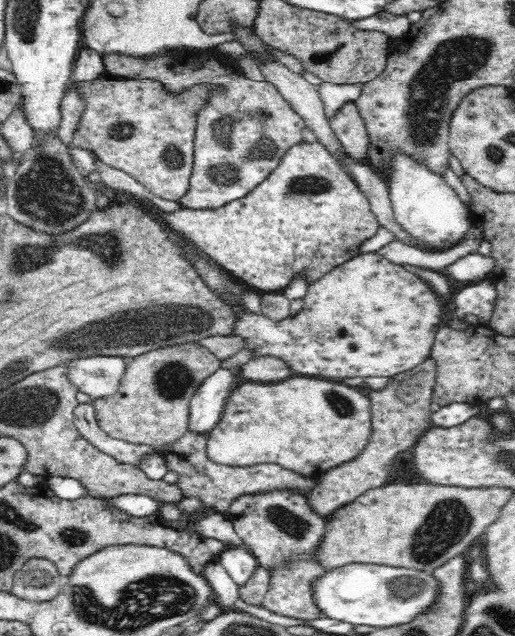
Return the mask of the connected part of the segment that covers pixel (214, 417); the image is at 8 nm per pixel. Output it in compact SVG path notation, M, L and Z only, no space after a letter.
M221 367L203 380L190 401L188 429L208 435L220 420L225 402L239 381L234 372Z

